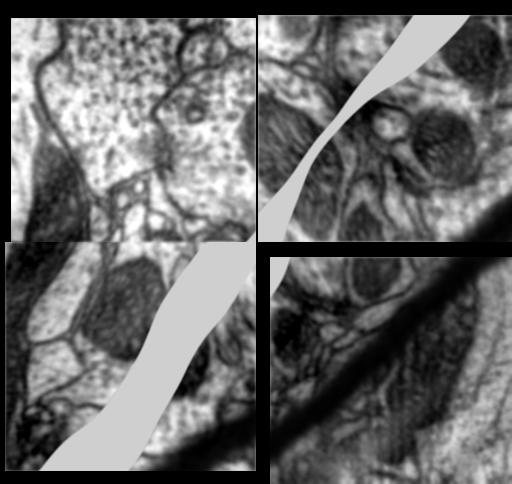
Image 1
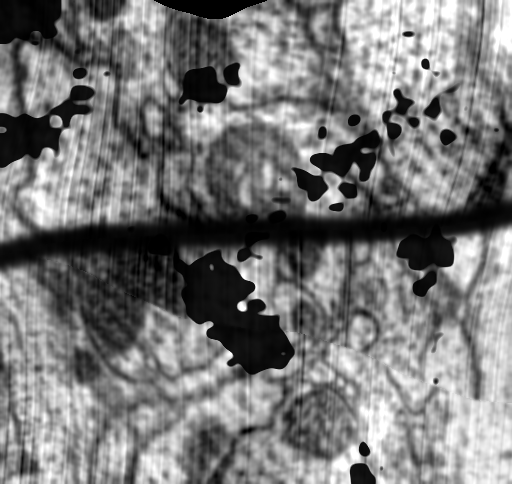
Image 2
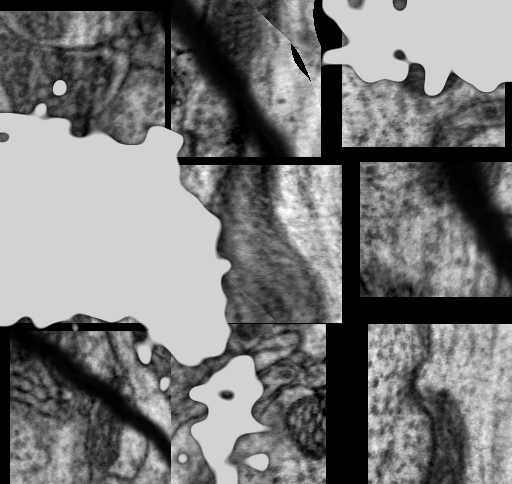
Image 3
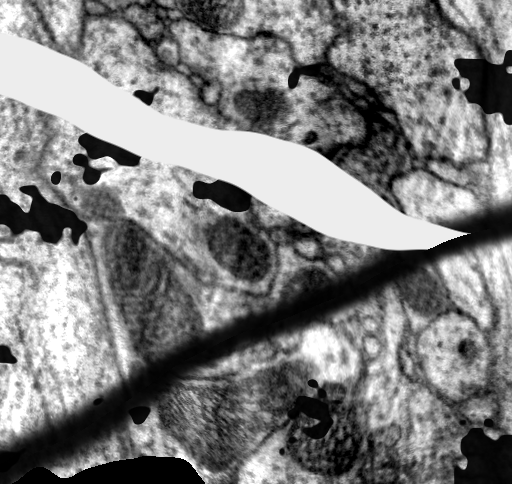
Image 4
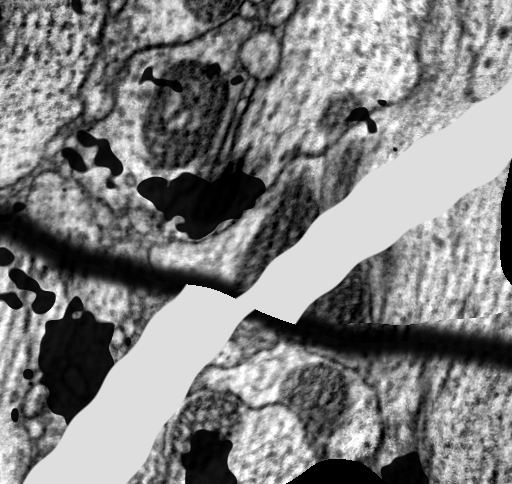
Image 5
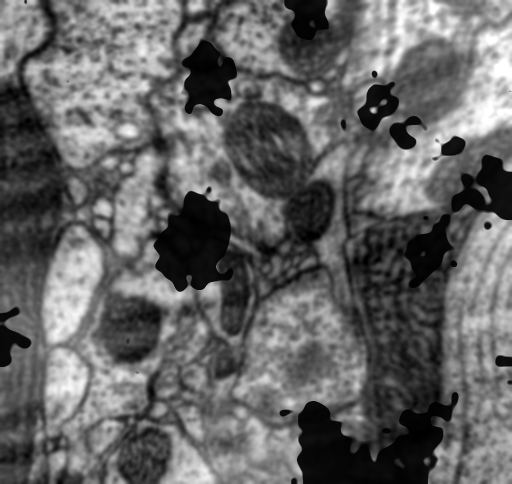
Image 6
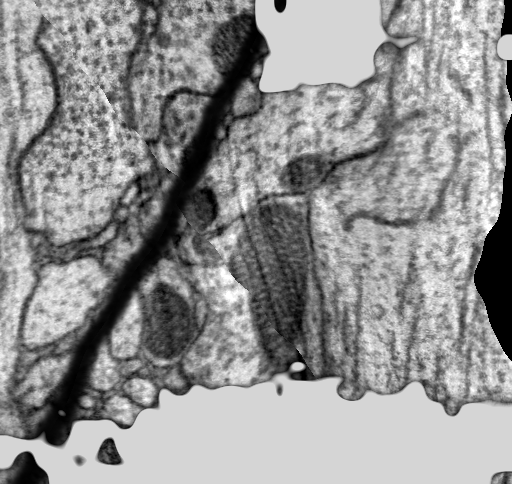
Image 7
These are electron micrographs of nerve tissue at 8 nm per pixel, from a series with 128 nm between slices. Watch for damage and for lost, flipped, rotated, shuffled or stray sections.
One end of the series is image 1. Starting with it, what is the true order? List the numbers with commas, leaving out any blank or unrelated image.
1, 6, 3, 2, 5, 7, 4

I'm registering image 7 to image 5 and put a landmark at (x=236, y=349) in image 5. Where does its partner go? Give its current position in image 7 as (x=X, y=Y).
(x=151, y=388)

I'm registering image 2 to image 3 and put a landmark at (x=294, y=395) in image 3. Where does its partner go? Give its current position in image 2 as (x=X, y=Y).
(x=296, y=389)

